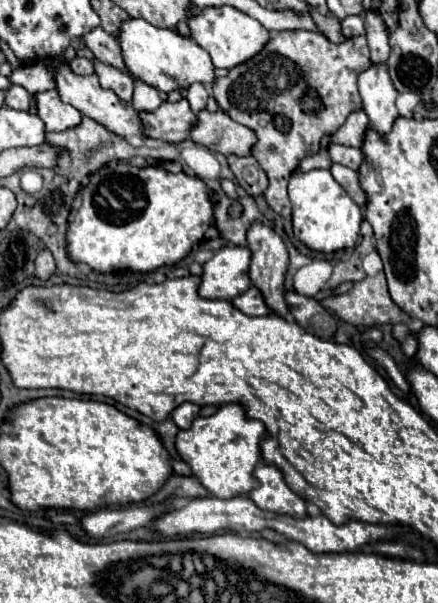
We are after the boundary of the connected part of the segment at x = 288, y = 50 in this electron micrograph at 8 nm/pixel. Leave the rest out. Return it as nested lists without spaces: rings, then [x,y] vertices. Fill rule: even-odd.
[[[284,30],[278,36],[274,36],[268,46],[256,56],[250,58],[248,62],[236,66],[230,70],[230,74],[226,78],[218,78],[214,82],[214,98],[218,100],[220,108],[230,114],[234,118],[234,122],[240,122],[248,128],[252,128],[258,136],[258,144],[252,148],[252,156],[258,160],[258,164],[262,166],[262,170],[266,172],[270,184],[264,192],[264,198],[268,202],[268,206],[280,214],[282,218],[290,218],[290,200],[288,200],[288,180],[290,174],[298,168],[300,160],[304,160],[304,156],[312,156],[320,150],[320,140],[330,134],[336,132],[348,118],[348,114],[362,110],[362,98],[358,94],[358,74],[364,72],[370,66],[370,52],[368,52],[368,44],[366,38],[350,38],[348,42],[340,44],[340,46],[332,46],[320,32],[308,32],[308,30]],[[314,90],[322,102],[322,108],[316,112],[282,112],[284,106],[290,104],[300,104],[300,98],[308,92]],[[276,114],[282,116],[282,132],[276,128]]]

